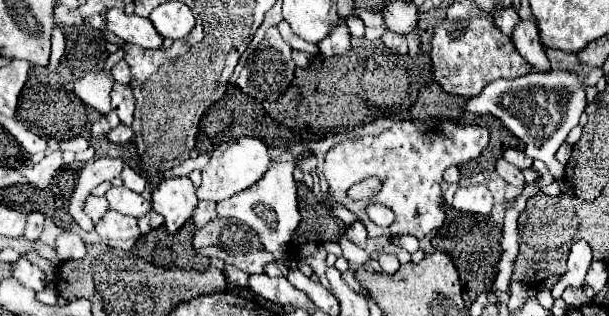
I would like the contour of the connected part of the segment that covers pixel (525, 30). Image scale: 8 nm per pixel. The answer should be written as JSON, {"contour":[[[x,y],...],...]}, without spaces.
{"contour":[[[521,21],[515,31],[513,31],[513,45],[517,47],[519,55],[531,63],[531,67],[535,71],[549,71],[551,63],[545,55],[545,47],[541,43],[539,37],[539,29],[535,25],[535,21]]]}

